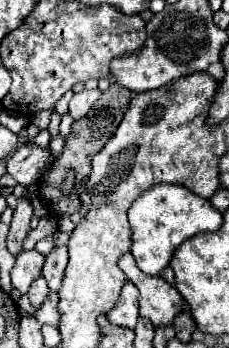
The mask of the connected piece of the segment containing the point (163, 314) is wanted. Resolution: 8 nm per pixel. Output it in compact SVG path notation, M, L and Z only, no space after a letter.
M128 252L118 262L120 270L140 290L140 316L148 318L156 328L172 324L172 320L184 310L184 298L174 286L160 276L146 276Z

